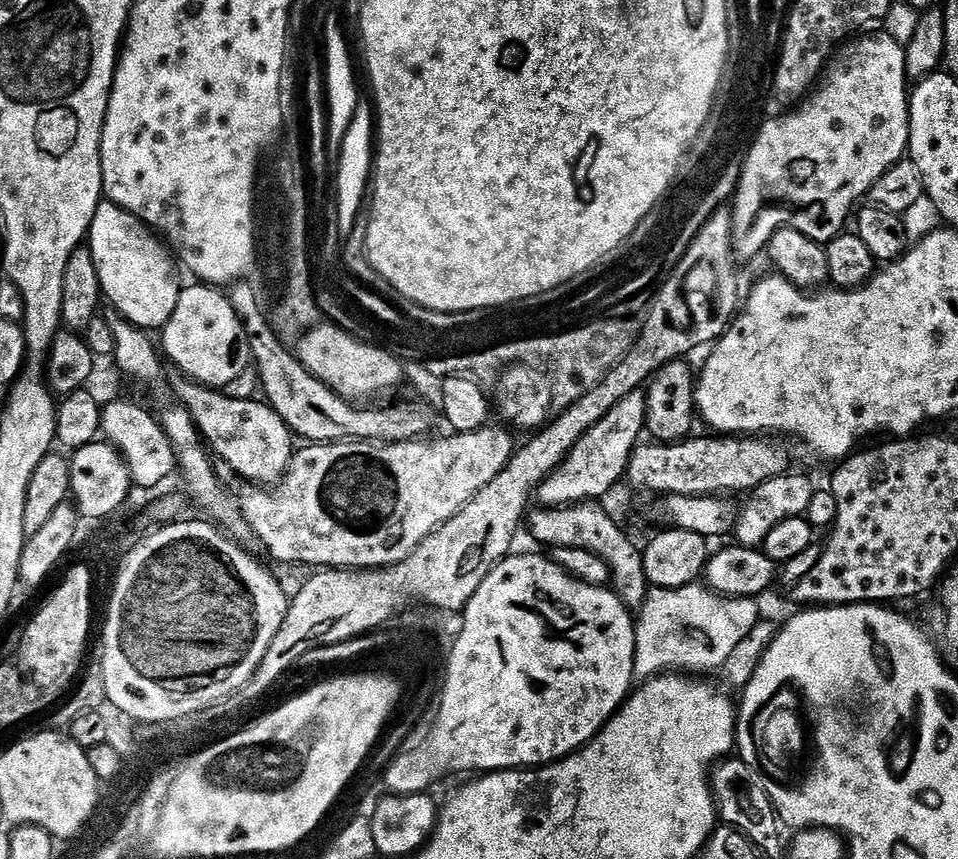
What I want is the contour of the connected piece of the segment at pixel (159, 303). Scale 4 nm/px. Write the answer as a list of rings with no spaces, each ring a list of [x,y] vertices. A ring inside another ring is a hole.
[[[104,198],[94,214],[86,244],[92,249],[103,299],[107,303],[109,300],[111,307],[135,328],[163,329],[178,306],[182,284],[176,281],[177,265],[169,249],[153,235],[148,225],[119,208],[112,200]]]

